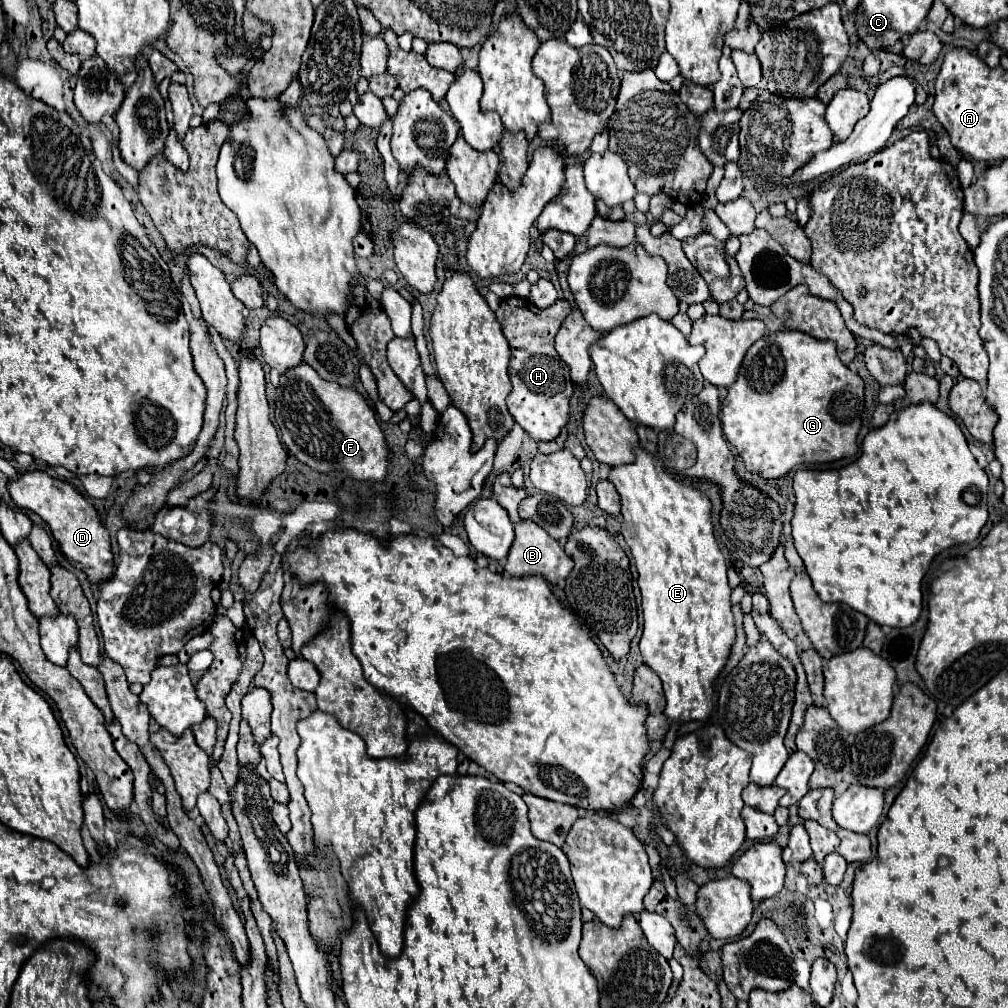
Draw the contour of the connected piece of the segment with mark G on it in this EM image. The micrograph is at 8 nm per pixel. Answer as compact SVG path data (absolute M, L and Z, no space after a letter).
M780 330L760 338L746 352L738 378L722 402L722 428L750 472L780 478L798 464L824 464L854 456L858 452L862 410L864 380L840 362L832 342L820 342L796 330Z

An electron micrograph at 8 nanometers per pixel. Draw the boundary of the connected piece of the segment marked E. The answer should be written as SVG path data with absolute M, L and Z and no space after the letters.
M636 450L636 462L628 464L628 466L620 466L620 468L612 468L608 480L616 486L620 498L622 498L622 534L632 550L632 556L636 558L636 568L638 568L638 586L640 586L640 592L642 592L642 614L644 614L644 632L642 632L642 640L640 640L640 652L642 652L642 658L644 658L644 664L650 666L662 680L664 684L664 696L666 696L666 708L664 708L664 714L668 720L676 722L676 724L684 724L684 722L694 722L694 720L700 720L700 722L706 722L714 710L714 682L716 678L720 676L722 668L726 666L728 658L730 658L730 650L736 642L736 626L734 626L734 614L732 614L732 602L730 602L730 586L728 586L728 566L726 566L726 560L716 544L716 538L714 538L714 526L712 526L712 520L710 520L710 512L712 512L712 504L710 500L698 492L696 488L690 488L690 486L684 486L680 482L676 482L670 474L664 472L664 468L660 466L658 458L654 454L648 454L646 450Z

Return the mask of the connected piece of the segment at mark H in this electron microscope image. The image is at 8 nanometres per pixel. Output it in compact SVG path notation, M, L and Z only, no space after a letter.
M512 296L502 300L496 310L496 318L502 326L502 332L512 348L510 360L510 380L512 392L508 394L508 410L514 416L516 424L520 424L530 438L538 440L554 440L560 430L570 420L570 396L574 392L574 384L570 380L568 366L560 360L554 350L554 336L560 330L564 318L572 312L572 306L562 298L550 308L536 308L528 298Z

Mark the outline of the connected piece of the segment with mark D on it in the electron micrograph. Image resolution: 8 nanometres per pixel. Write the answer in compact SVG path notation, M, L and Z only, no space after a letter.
M42 470L22 472L14 480L8 482L8 492L12 496L12 502L22 510L32 510L38 514L52 530L60 550L76 564L82 564L88 580L102 582L104 578L112 576L114 560L110 552L110 536L104 524L98 520L98 512L94 506L90 506L84 496L70 484L58 478L48 476Z

